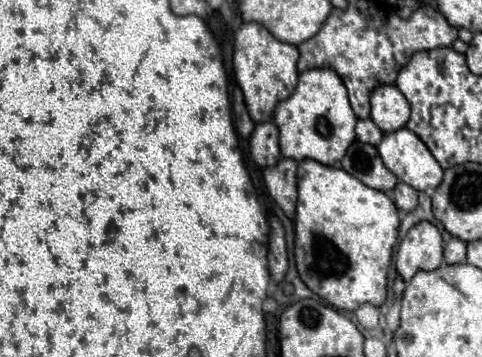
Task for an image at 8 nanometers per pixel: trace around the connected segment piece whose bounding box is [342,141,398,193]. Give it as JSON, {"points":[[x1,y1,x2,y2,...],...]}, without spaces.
{"points":[[354,141,342,159,342,169,352,173,364,185,368,185,376,191,382,191,382,193,392,191,398,183,396,175,384,167,376,147,368,145,368,143]]}

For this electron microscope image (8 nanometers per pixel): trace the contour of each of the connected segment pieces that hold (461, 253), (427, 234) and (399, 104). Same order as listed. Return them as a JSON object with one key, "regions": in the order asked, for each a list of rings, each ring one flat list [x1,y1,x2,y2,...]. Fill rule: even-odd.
{"regions":[[[452,237,446,245,444,245,444,261,448,265,454,265,454,263,466,263,466,243]],[[422,221,414,225,396,251,396,271,410,281,418,271,434,271,442,265,442,235,436,225]],[[380,85,370,97,372,121,382,133,402,129,410,119,410,105,396,85]]]}

